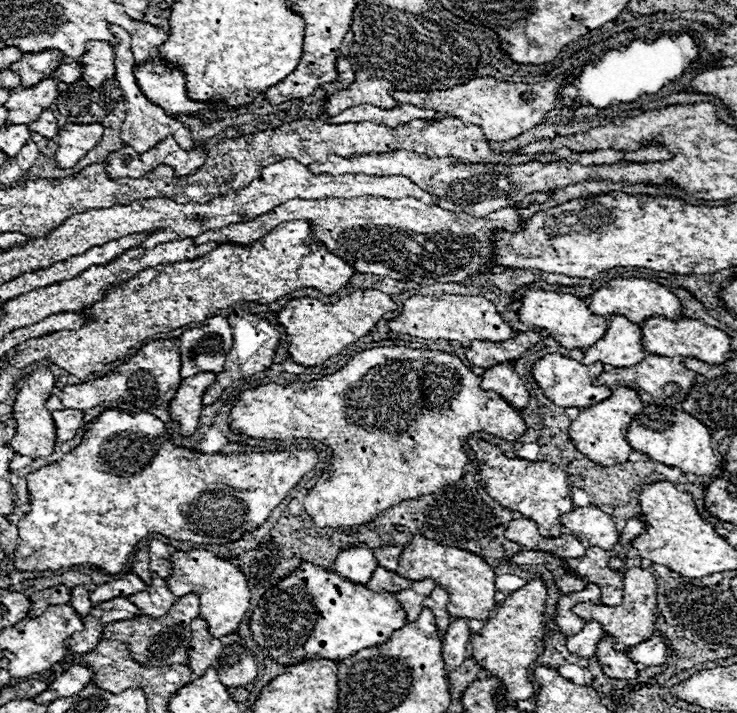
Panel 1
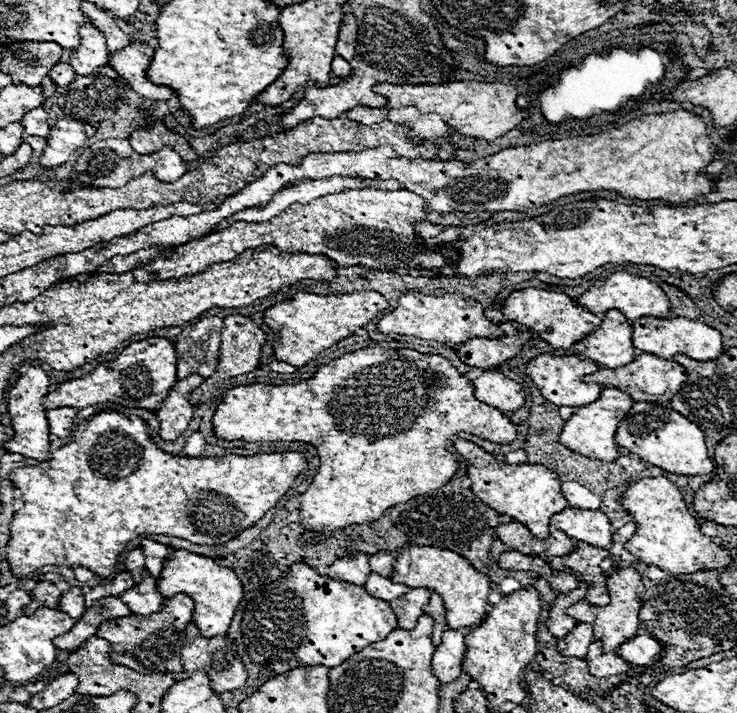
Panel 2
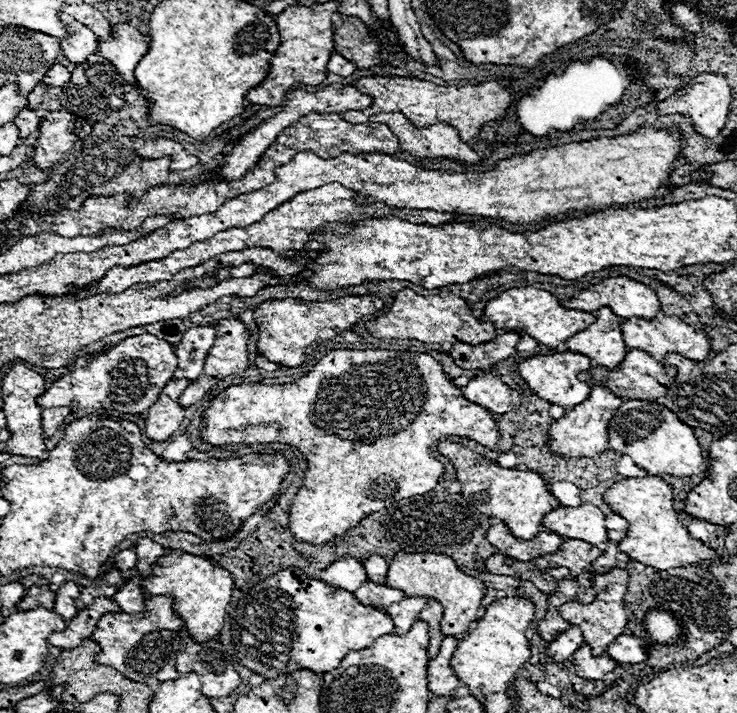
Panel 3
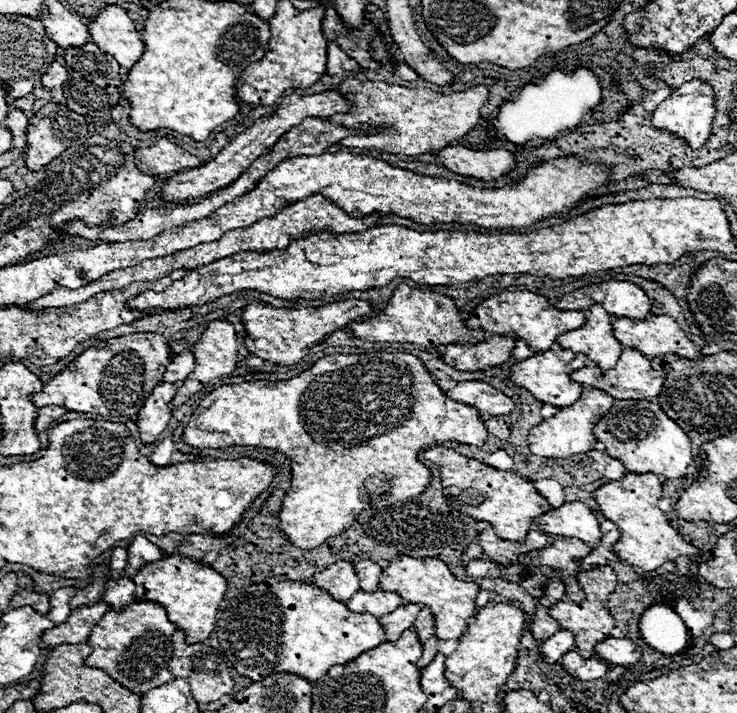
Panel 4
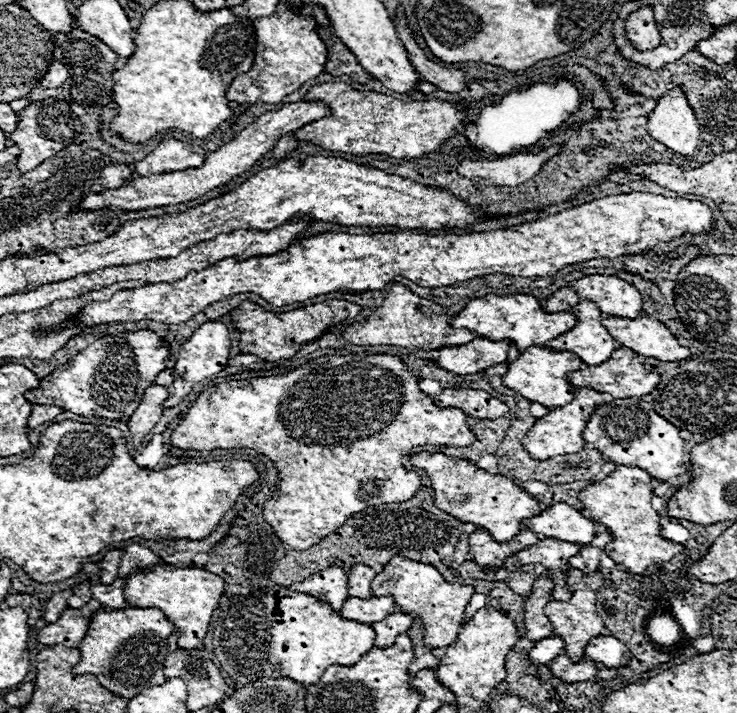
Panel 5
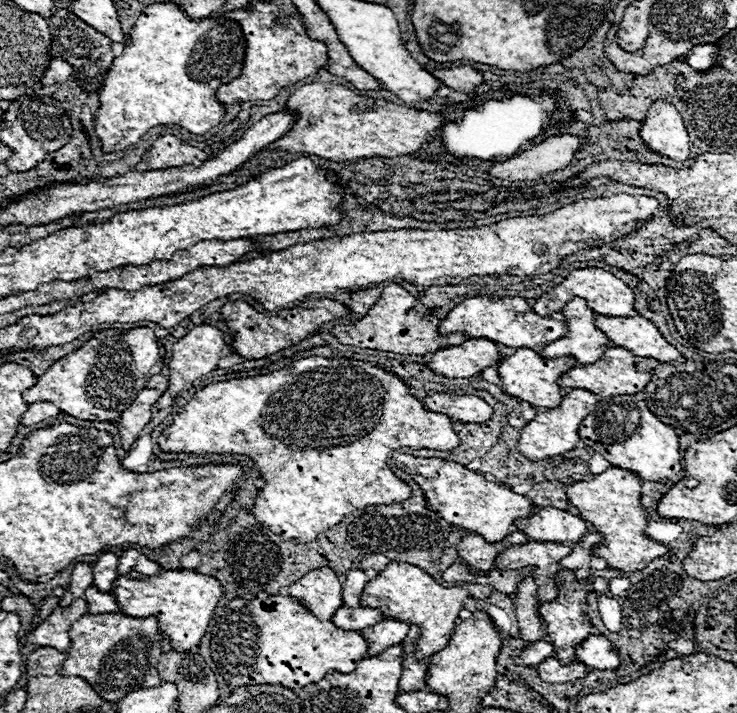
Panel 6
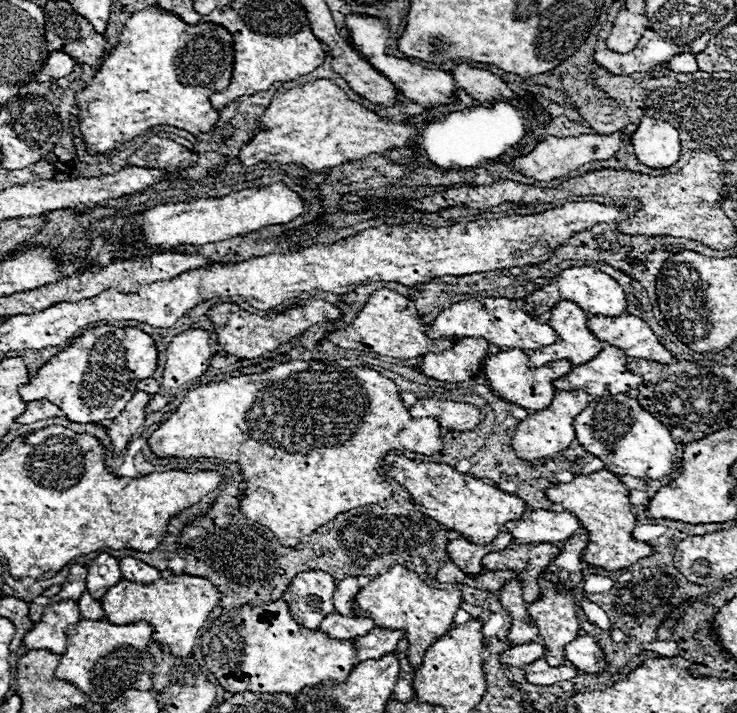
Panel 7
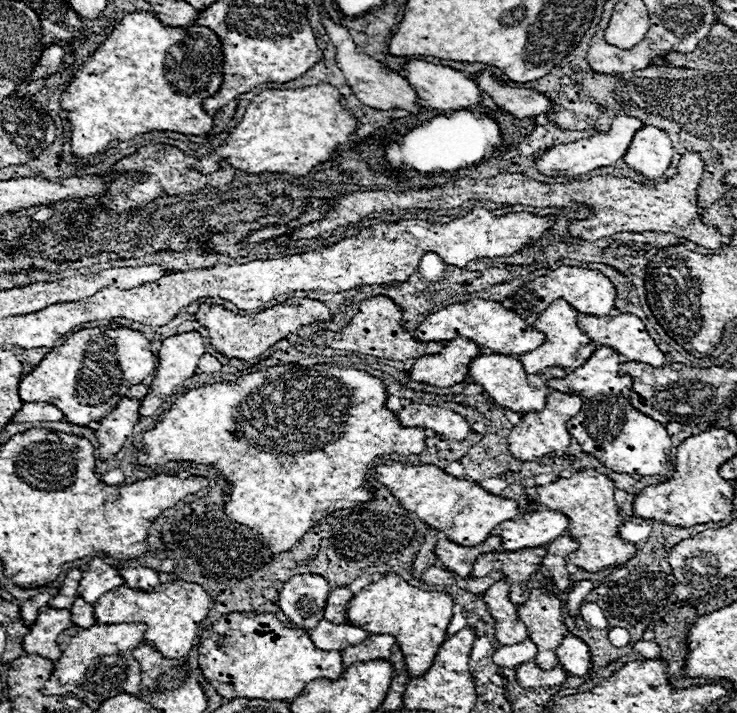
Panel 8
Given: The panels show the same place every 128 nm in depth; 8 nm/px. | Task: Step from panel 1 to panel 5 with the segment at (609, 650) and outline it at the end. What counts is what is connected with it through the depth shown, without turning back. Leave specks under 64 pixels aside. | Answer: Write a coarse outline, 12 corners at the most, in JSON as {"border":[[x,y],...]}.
{"border":[[552,660],[550,672],[562,682],[586,682],[598,672],[592,660]]}

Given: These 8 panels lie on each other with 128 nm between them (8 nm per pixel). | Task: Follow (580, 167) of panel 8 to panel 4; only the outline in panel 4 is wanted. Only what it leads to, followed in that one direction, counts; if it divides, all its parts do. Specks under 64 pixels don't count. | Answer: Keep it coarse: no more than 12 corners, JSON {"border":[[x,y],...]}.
{"border":[[446,146],[440,162],[454,174],[484,182],[516,168],[508,150]]}

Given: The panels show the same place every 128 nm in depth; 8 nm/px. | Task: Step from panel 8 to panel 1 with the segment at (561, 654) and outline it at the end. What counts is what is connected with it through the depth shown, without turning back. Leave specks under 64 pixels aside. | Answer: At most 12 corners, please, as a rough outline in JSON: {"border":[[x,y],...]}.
{"border":[[650,636],[628,648],[628,658],[644,666],[660,666],[668,658],[668,642]]}

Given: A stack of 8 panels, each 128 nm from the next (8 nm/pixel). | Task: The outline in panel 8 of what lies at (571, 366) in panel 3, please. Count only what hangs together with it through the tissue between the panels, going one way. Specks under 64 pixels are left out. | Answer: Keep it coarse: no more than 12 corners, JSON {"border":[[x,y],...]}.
{"border":[[476,356],[470,378],[512,412],[542,410],[548,378],[526,374],[516,356]]}

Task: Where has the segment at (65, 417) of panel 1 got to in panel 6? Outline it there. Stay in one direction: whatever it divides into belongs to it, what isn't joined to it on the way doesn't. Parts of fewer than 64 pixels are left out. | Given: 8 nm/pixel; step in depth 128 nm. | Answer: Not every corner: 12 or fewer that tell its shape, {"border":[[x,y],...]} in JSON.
{"border":[[52,402],[28,404],[22,426],[58,416],[60,408]]}

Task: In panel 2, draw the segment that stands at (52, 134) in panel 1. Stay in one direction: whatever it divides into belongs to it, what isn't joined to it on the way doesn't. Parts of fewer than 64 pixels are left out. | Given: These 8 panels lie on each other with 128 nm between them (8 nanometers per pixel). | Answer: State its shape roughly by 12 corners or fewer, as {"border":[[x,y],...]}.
{"border":[[36,108],[20,120],[28,136],[48,136],[48,114]]}

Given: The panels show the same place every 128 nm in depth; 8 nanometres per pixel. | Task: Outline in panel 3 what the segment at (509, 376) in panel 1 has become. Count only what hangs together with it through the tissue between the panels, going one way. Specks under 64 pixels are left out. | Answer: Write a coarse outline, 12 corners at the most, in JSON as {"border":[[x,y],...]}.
{"border":[[494,374],[472,378],[462,388],[468,400],[506,414],[520,394]]}

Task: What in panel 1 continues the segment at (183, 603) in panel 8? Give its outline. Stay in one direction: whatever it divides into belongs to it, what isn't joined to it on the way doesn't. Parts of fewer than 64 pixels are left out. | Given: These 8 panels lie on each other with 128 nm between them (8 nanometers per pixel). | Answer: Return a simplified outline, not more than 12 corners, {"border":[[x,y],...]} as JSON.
{"border":[[206,550],[172,554],[168,588],[200,598],[212,636],[242,622],[242,570]]}

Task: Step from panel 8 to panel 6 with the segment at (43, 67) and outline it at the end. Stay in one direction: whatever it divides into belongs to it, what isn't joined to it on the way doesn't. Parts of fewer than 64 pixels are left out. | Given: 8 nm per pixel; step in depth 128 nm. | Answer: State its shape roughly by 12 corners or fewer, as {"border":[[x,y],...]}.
{"border":[[52,58],[42,84],[66,82],[72,66]]}

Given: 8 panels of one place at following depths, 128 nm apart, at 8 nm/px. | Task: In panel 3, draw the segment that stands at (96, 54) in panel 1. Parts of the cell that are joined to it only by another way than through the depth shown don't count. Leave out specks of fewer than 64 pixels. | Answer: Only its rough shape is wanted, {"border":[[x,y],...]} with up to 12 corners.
{"border":[[66,12],[62,54],[74,64],[98,50],[98,36]]}

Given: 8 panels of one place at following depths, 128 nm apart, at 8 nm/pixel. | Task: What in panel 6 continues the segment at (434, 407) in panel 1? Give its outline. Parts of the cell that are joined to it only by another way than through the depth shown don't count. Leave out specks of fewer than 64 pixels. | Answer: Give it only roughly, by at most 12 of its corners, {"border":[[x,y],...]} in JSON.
{"border":[[310,356],[198,390],[162,452],[244,454],[306,544],[402,502],[458,434],[390,370]]}

